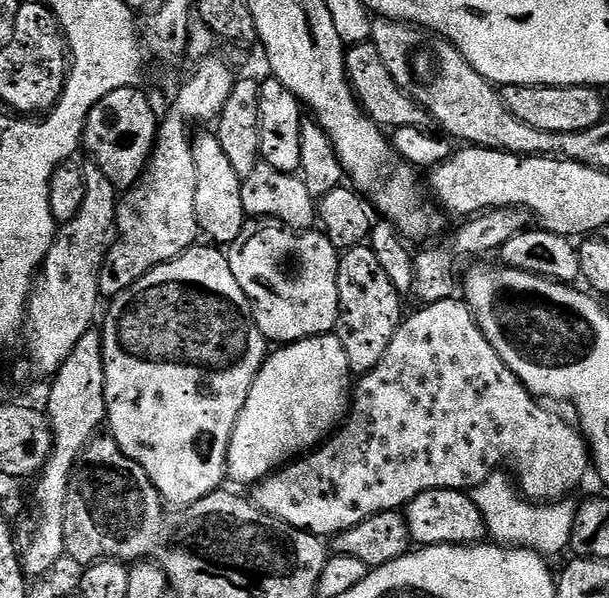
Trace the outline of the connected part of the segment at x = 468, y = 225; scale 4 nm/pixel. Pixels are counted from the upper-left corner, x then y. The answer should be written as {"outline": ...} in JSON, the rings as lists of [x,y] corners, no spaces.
{"outline":[[[489,209],[486,213],[476,214],[461,223],[461,226],[454,231],[453,237],[446,236],[444,238],[446,241],[442,245],[426,244],[422,248],[426,249],[421,254],[417,253],[413,258],[414,287],[412,296],[418,297],[418,302],[421,305],[430,305],[436,301],[453,297],[456,294],[456,289],[458,292],[458,277],[462,270],[472,266],[478,259],[484,258],[481,257],[484,253],[489,253],[492,249],[493,252],[500,251],[507,243],[507,239],[519,235],[530,224],[530,221],[530,214],[524,209]]]}

